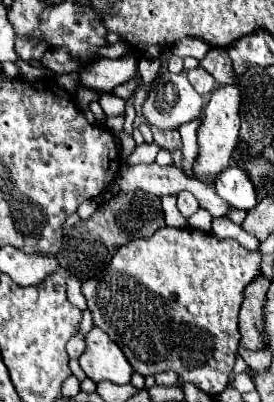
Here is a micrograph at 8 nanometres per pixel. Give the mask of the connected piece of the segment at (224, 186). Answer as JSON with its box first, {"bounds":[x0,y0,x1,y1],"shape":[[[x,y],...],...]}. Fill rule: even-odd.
{"bounds":[213,165,257,211],"shape":[[[237,165],[223,169],[213,179],[213,189],[231,207],[237,207],[243,211],[255,207],[255,201],[257,201],[255,185],[251,185],[251,179],[247,177],[247,173],[243,173],[243,169],[239,169]]]}

